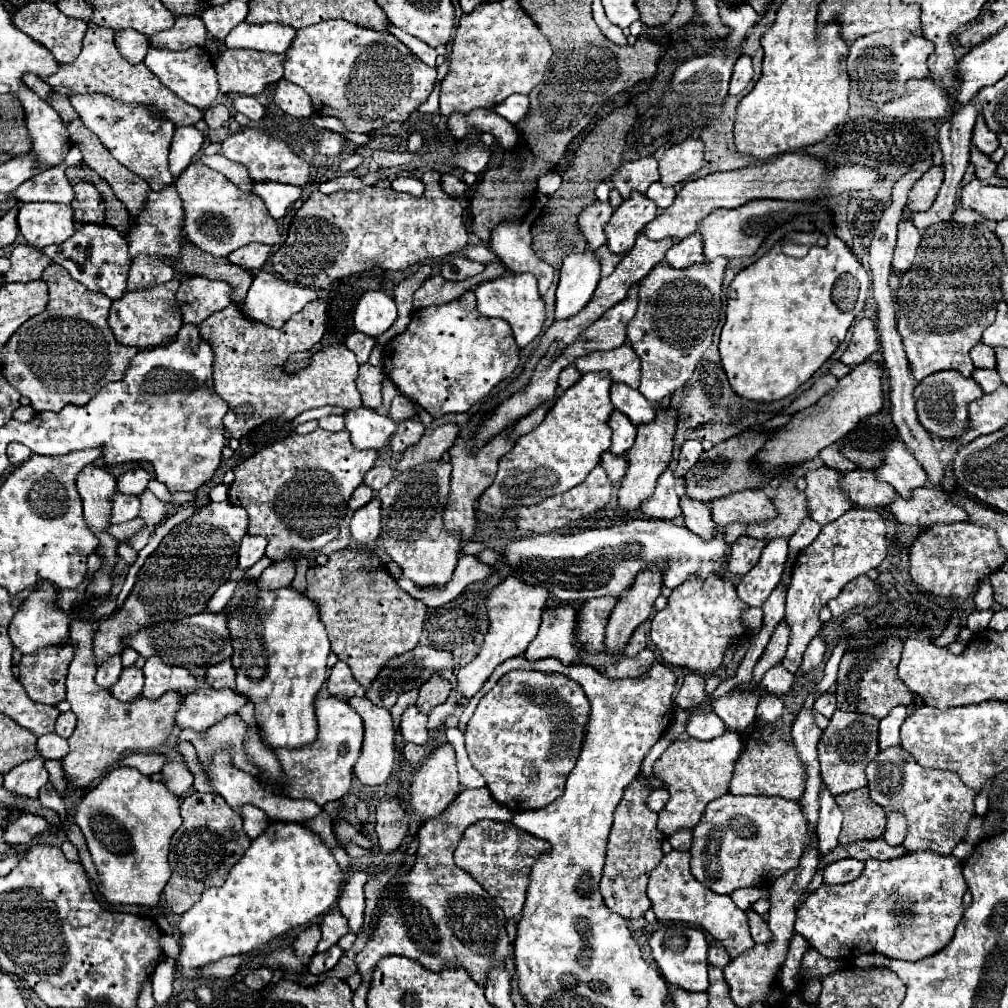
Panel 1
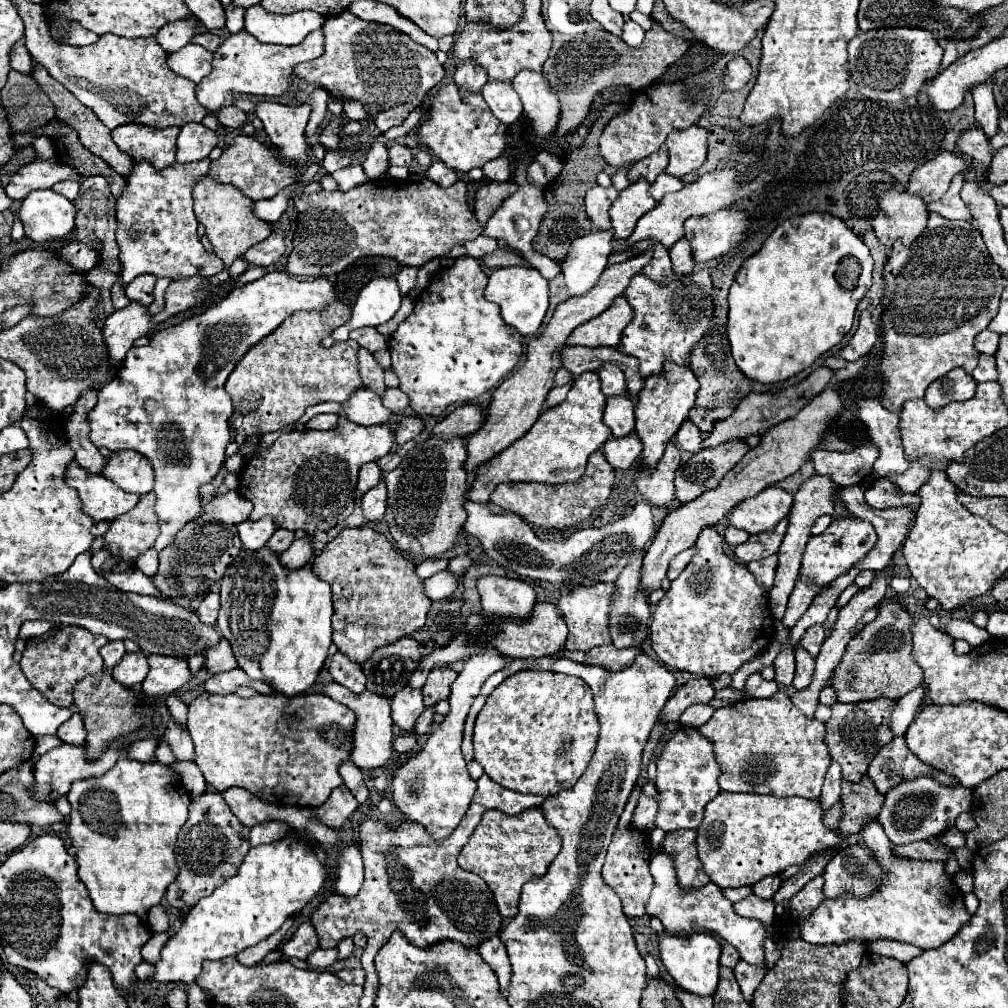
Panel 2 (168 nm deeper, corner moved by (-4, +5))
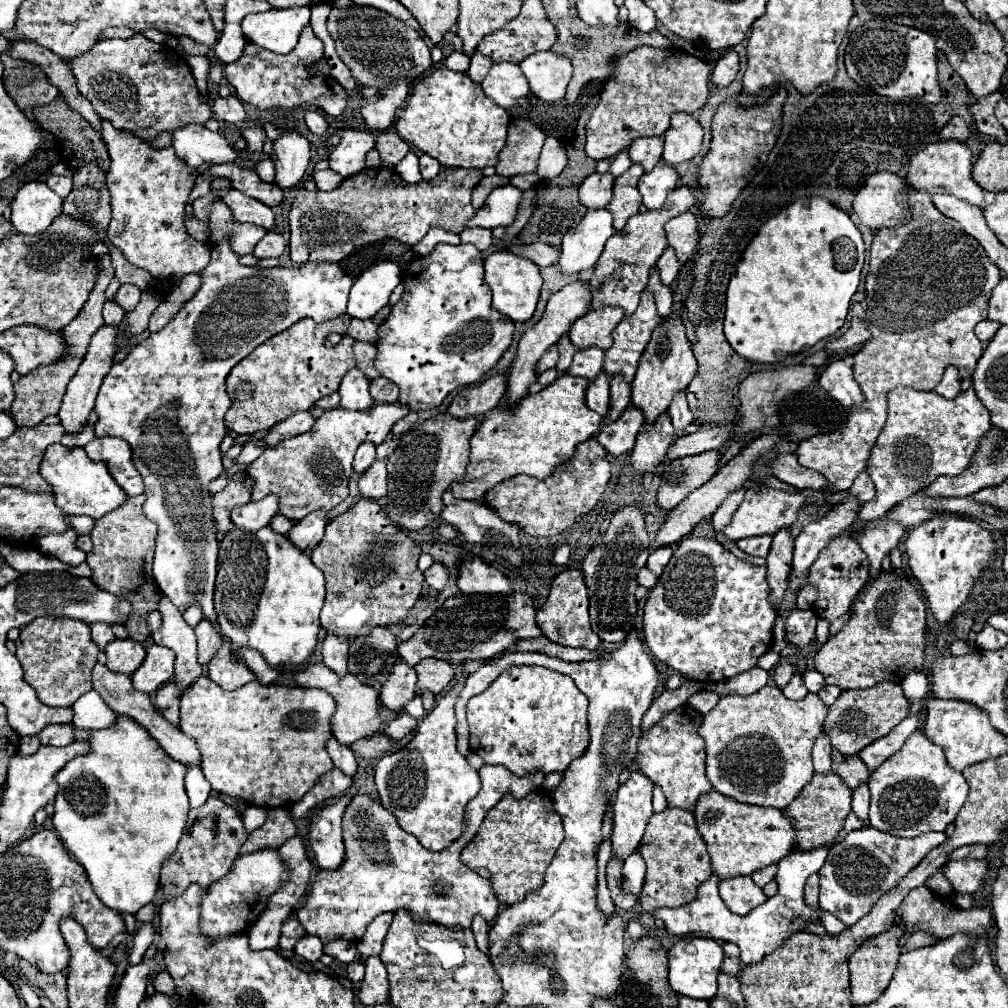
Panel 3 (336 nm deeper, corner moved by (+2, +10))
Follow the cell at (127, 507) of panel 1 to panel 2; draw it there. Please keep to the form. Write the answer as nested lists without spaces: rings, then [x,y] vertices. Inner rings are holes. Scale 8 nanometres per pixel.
[[[76,461],[68,463],[66,481],[68,487],[78,491],[78,497],[82,501],[82,513],[92,517],[96,523],[124,515],[126,511],[136,507],[140,499],[140,495],[130,495],[122,491],[104,475],[88,473],[84,467],[76,465]]]

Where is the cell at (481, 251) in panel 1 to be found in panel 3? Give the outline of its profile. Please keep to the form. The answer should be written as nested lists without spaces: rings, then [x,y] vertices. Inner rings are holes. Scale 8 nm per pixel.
[[[466,228],[460,234],[460,240],[466,244],[474,244],[478,250],[488,250],[488,246],[492,244],[492,232],[486,228]]]

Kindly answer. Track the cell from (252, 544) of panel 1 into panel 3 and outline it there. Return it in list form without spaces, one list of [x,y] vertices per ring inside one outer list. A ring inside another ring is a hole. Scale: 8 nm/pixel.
[[[266,496],[258,502],[248,502],[244,506],[236,506],[232,510],[232,522],[240,530],[258,532],[260,528],[270,524],[270,520],[276,512],[278,512],[278,498],[276,496]]]

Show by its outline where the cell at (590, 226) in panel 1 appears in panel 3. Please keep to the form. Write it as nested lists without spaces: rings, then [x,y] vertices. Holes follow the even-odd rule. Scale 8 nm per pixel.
[[[594,172],[580,184],[580,202],[588,210],[600,210],[606,208],[612,200],[612,186],[614,176],[612,174],[598,174]]]

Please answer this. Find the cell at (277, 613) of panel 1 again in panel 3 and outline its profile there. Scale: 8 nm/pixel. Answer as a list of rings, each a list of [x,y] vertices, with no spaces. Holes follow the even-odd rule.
[[[268,526],[258,532],[232,530],[220,542],[218,578],[214,590],[214,608],[218,614],[218,626],[222,636],[234,642],[236,648],[258,650],[272,666],[302,666],[314,652],[320,632],[320,610],[324,604],[324,574],[310,562],[310,558],[294,548],[282,534],[272,532]]]

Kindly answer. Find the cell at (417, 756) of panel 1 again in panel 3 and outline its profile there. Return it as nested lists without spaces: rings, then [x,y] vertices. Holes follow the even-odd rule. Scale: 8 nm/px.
[[[376,734],[370,740],[358,740],[358,744],[352,744],[352,750],[366,760],[374,760],[374,758],[382,758],[382,754],[390,752],[392,746],[394,746],[392,738],[388,738],[386,734]]]

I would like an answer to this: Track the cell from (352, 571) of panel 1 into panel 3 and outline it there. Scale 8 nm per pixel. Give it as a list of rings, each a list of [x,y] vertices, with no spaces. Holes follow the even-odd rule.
[[[360,500],[326,526],[322,542],[312,550],[312,562],[326,576],[326,602],[320,624],[342,638],[368,636],[376,626],[404,622],[418,602],[424,574],[416,568],[420,548],[386,518],[378,502]]]

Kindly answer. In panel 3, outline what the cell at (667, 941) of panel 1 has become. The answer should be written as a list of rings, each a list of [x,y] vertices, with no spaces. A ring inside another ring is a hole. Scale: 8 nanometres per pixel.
[[[684,936],[678,938],[672,948],[668,950],[668,980],[670,986],[676,994],[690,996],[690,998],[700,998],[700,1000],[710,1000],[716,994],[716,976],[720,972],[720,962],[722,962],[722,946],[712,940],[712,938],[698,938],[698,936]]]

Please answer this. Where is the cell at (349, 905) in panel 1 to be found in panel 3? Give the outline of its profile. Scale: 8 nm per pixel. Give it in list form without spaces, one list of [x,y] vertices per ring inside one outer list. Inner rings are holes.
[[[340,798],[336,804],[322,808],[310,824],[310,844],[322,870],[338,870],[346,856],[342,840],[342,816],[346,804],[348,798]]]

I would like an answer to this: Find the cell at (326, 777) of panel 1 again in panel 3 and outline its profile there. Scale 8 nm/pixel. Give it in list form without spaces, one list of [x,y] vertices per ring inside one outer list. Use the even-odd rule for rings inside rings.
[[[200,676],[180,698],[180,730],[196,740],[200,750],[200,768],[210,782],[212,790],[244,798],[248,804],[260,808],[278,808],[282,804],[294,804],[324,776],[334,764],[326,752],[326,742],[332,738],[330,718],[336,712],[334,698],[324,690],[288,688],[288,686],[262,686],[256,680],[244,684],[238,690],[222,690],[210,678]]]

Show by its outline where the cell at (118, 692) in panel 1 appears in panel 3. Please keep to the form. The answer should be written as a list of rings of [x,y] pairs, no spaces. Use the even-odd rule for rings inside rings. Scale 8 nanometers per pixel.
[[[114,640],[106,646],[104,650],[106,654],[106,666],[114,672],[120,672],[120,674],[132,674],[138,670],[138,666],[142,664],[144,656],[146,656],[146,650],[144,650],[144,644],[138,642],[138,640]]]

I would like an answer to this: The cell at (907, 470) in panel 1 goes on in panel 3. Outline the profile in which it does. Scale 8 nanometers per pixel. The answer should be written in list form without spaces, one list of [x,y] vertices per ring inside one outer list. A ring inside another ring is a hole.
[[[844,360],[830,362],[818,382],[832,398],[844,404],[844,408],[862,406],[866,400],[862,388],[858,386],[858,382],[852,376],[852,368]]]

